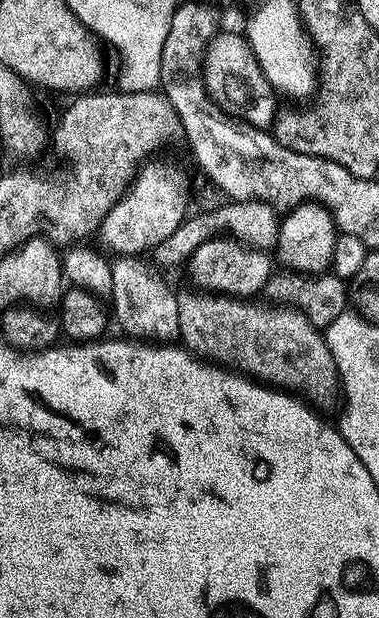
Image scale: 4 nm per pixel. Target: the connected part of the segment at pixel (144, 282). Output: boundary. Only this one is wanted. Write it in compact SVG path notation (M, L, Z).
M117 256L112 259L111 314L116 325L118 322L130 339L169 344L179 335L177 290L165 283L164 276L160 274L162 271L152 261L144 260L141 256Z

